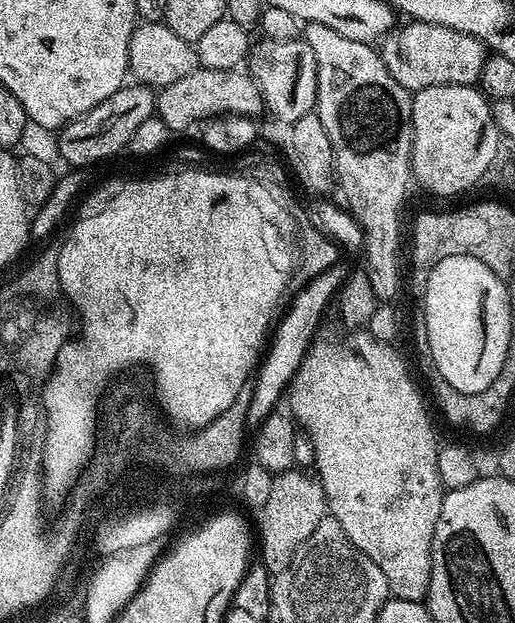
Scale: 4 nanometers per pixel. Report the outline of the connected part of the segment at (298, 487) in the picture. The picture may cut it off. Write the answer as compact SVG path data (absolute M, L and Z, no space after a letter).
M302 468L286 470L274 475L272 493L262 509L257 511L258 530L256 526L256 542L262 545L260 562L267 567L271 575L279 574L288 564L292 564L292 556L296 556L296 548L316 532L322 518L327 517L326 497L321 482L313 473Z

